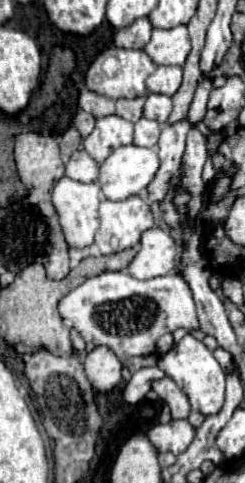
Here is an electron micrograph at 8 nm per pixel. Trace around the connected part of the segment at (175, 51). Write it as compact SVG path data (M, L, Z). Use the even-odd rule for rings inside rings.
M177 26L169 30L153 30L149 44L145 46L147 56L155 64L177 64L183 66L191 50L187 26Z

